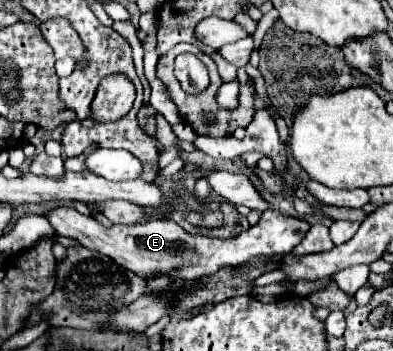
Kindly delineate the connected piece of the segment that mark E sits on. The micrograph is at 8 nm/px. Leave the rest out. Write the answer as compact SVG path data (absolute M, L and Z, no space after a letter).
M56 208L46 218L54 226L56 234L72 238L84 248L92 248L100 254L110 256L114 262L126 266L138 276L168 276L172 280L196 280L200 276L212 276L224 266L240 266L254 256L290 254L310 228L308 222L294 216L284 216L276 210L266 210L256 226L230 240L214 240L200 234L188 234L170 220L148 220L132 226L104 228L92 216L82 216L72 208Z

